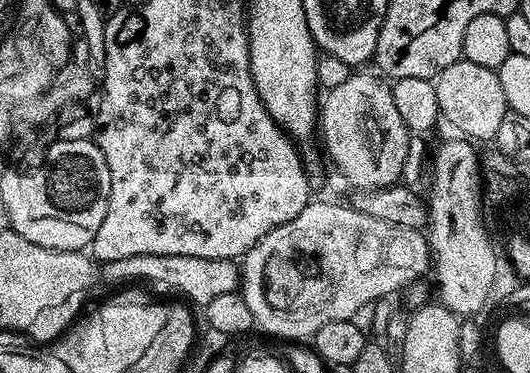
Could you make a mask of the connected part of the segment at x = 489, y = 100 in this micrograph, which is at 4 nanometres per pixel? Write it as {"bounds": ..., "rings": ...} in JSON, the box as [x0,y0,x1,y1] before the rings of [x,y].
{"bounds":[433,59,508,141],"rings":[[[458,59],[433,80],[436,101],[440,101],[440,116],[455,127],[459,136],[470,141],[497,140],[500,121],[508,114],[504,88],[500,85],[497,70],[484,65],[472,65],[472,61]]]}

